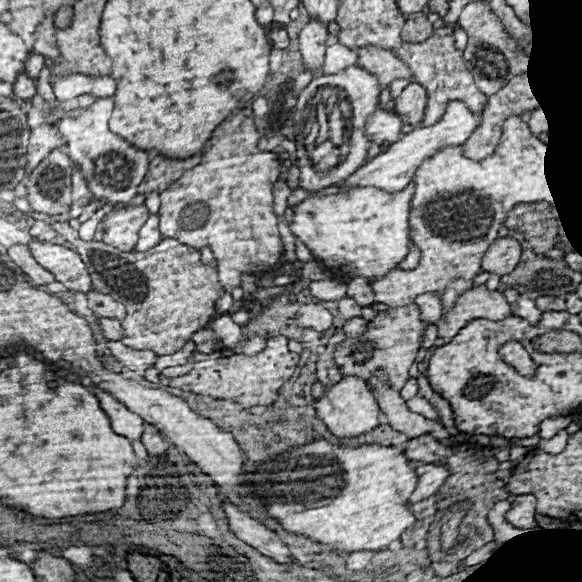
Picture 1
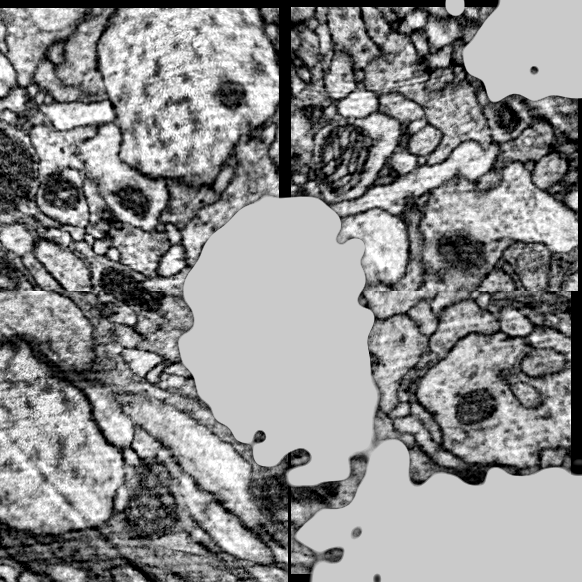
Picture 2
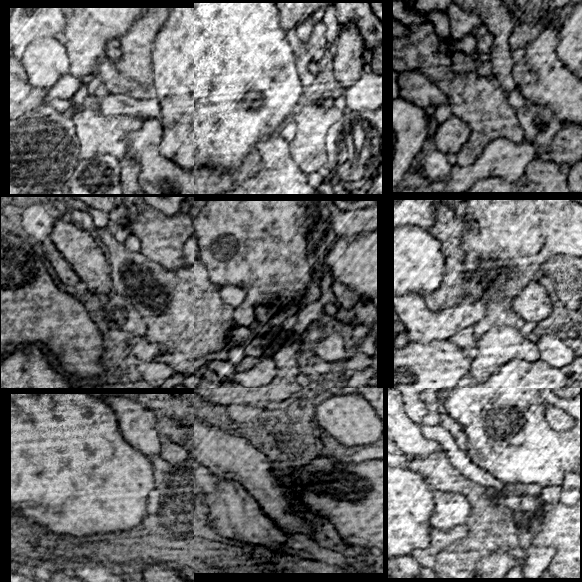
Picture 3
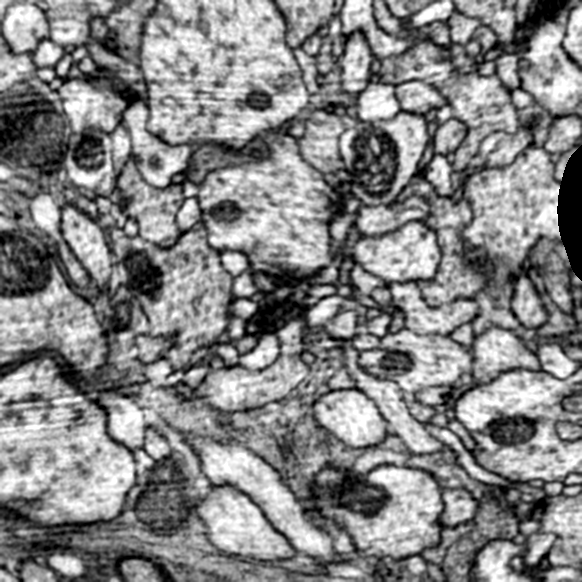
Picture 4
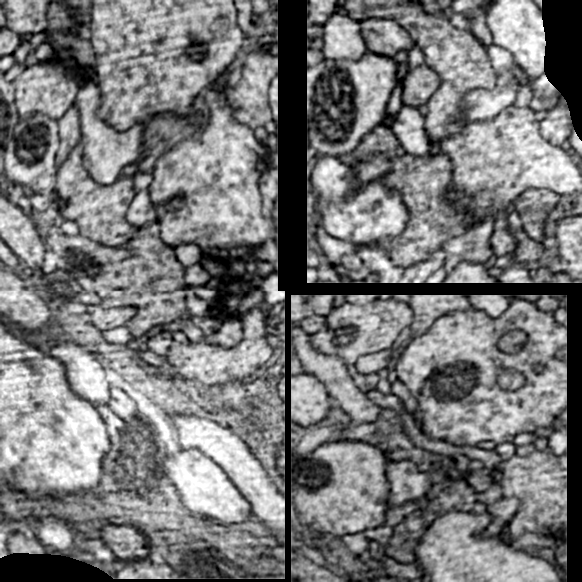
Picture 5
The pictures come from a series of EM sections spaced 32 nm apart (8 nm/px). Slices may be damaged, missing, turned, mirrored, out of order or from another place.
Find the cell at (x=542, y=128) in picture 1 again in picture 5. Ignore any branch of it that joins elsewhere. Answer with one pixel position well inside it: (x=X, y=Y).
(x=556, y=127)

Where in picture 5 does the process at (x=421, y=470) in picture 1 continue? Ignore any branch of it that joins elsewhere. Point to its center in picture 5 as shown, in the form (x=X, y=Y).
(x=407, y=484)

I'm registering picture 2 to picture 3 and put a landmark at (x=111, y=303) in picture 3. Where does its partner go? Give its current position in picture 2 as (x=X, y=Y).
(x=100, y=300)

